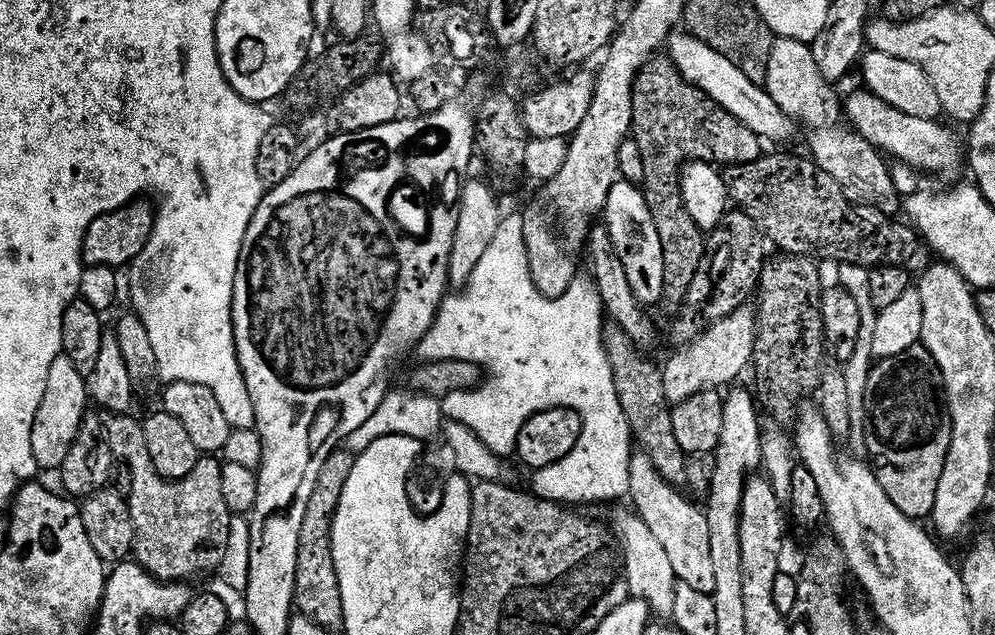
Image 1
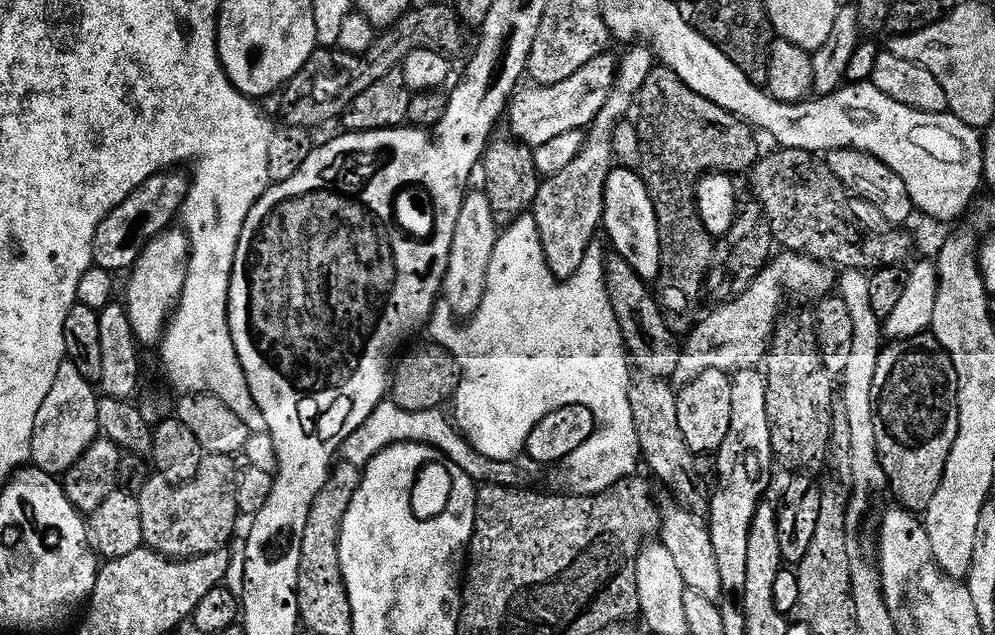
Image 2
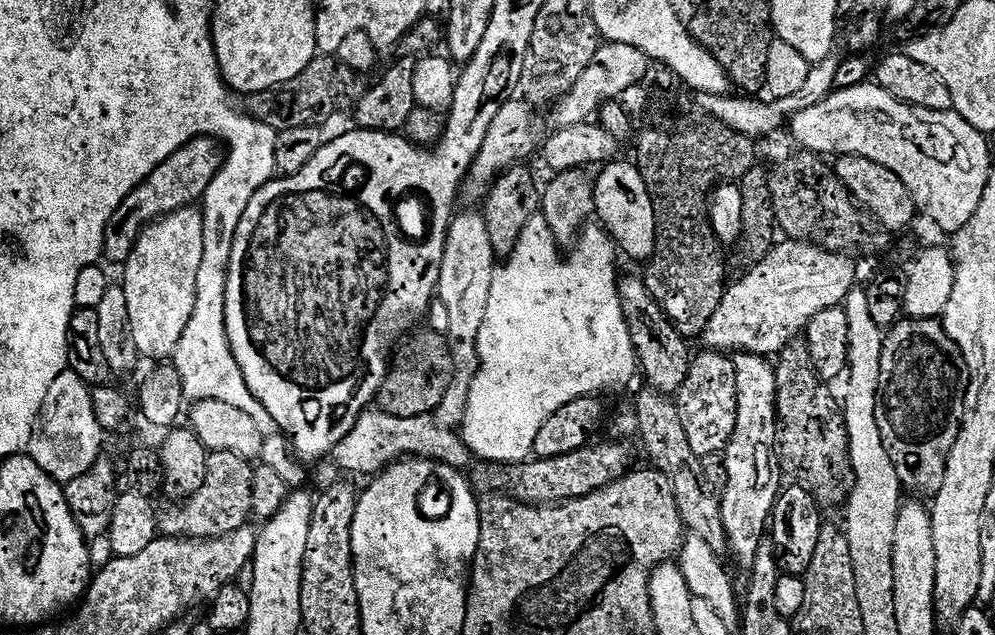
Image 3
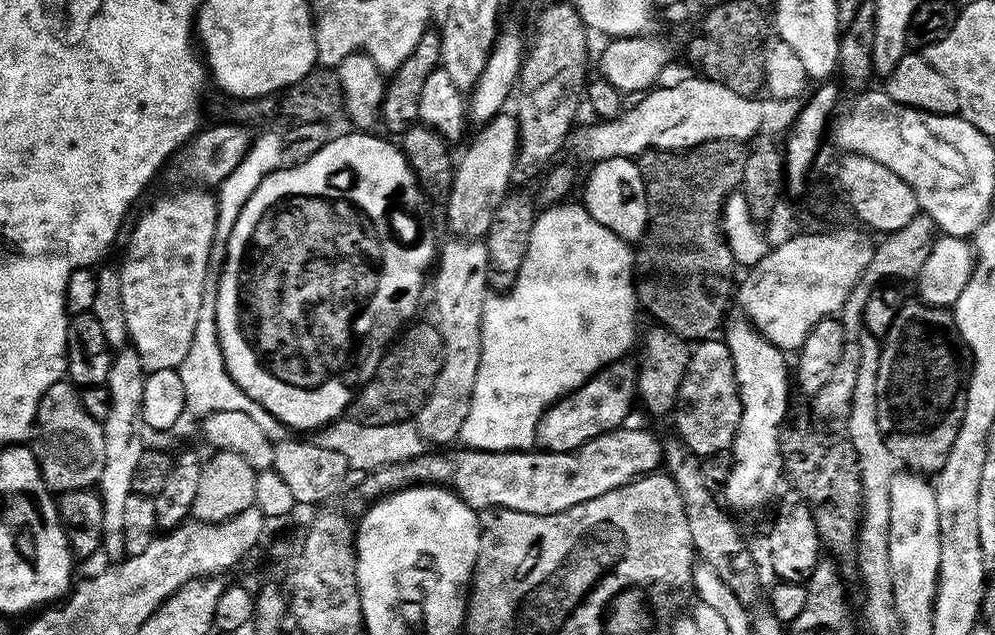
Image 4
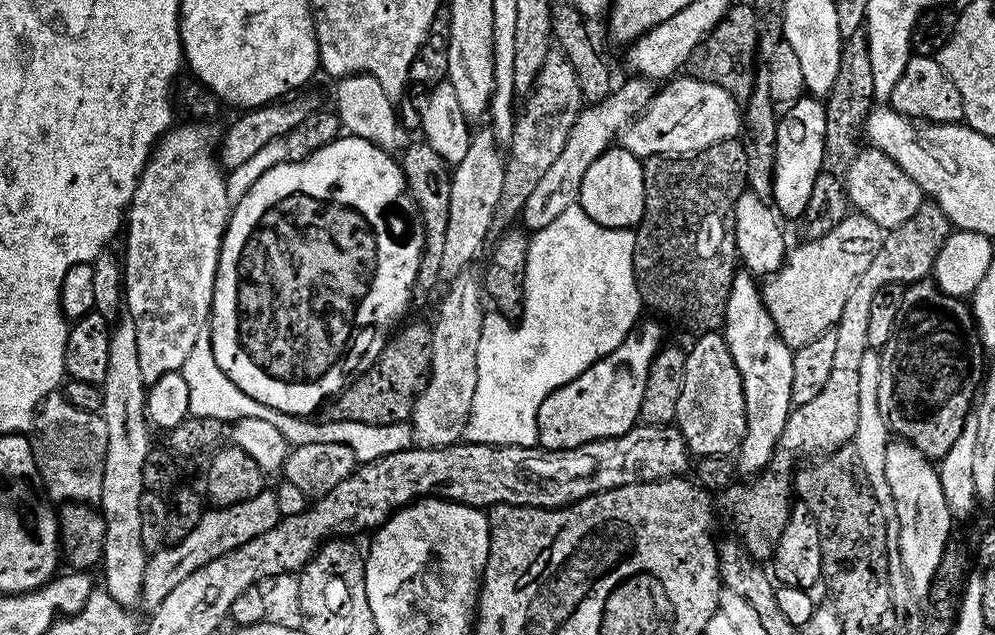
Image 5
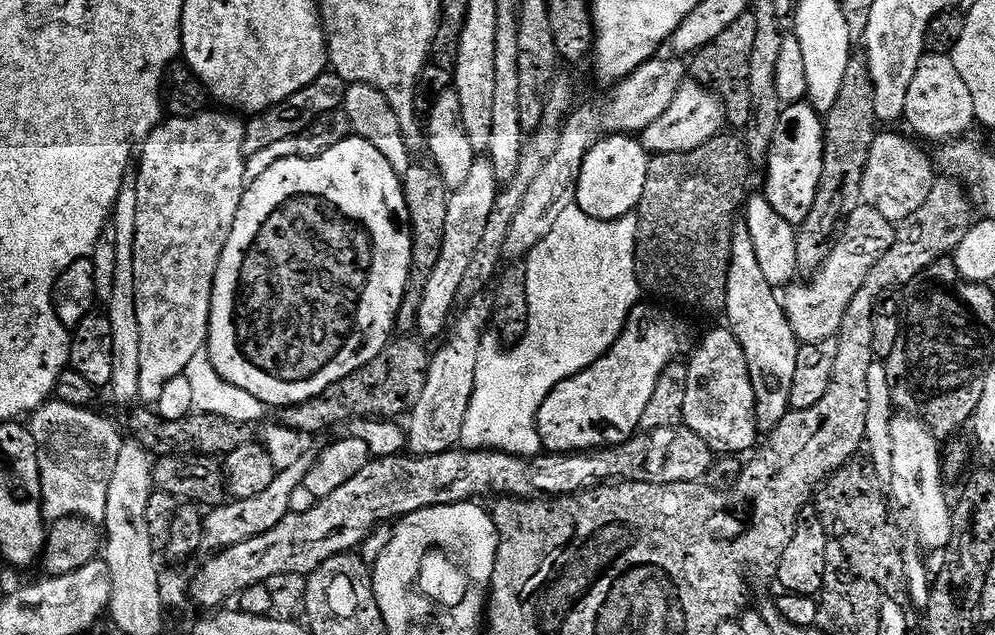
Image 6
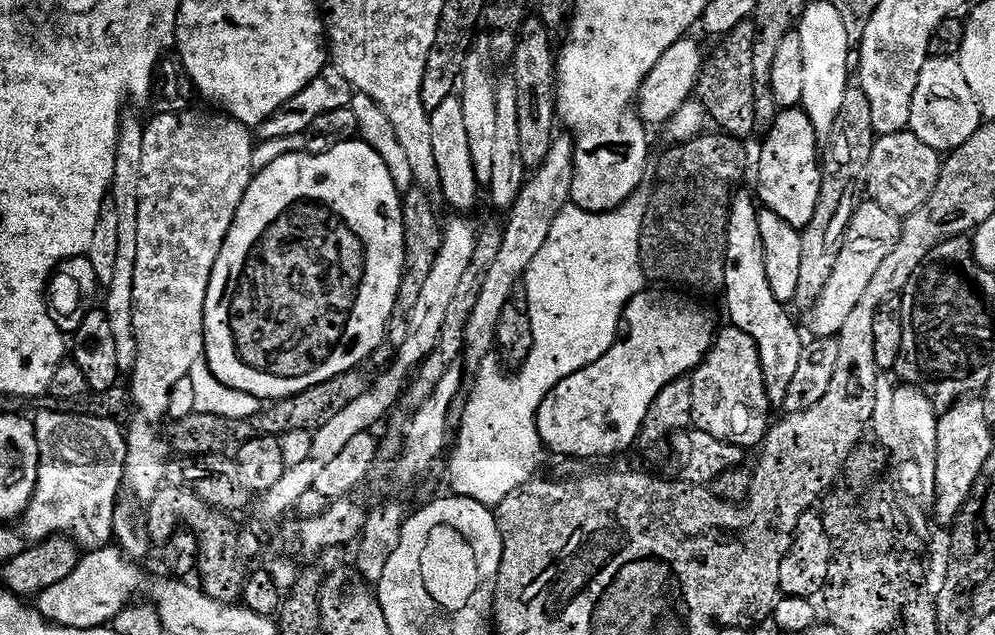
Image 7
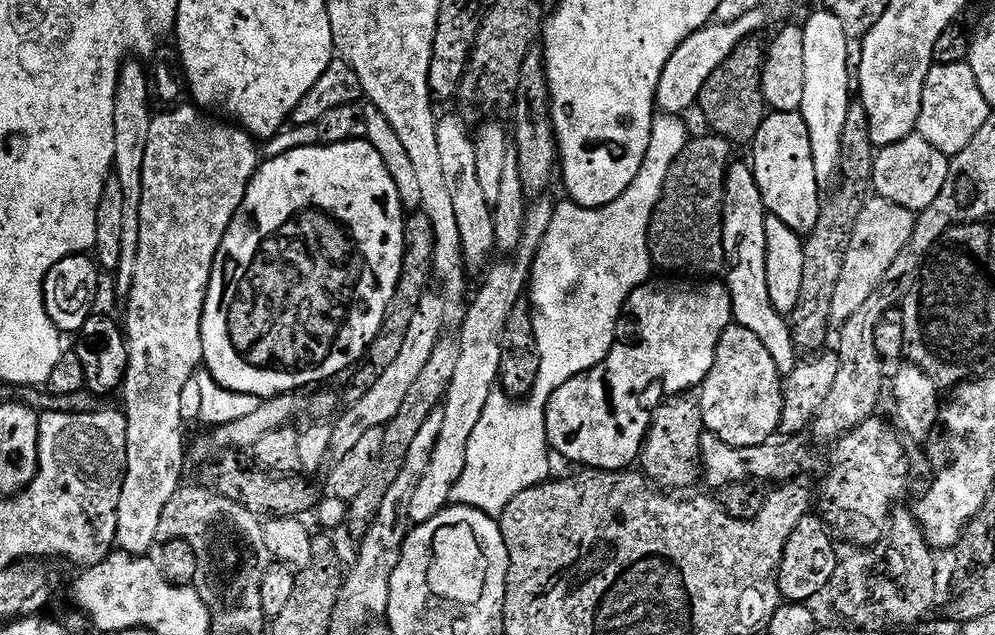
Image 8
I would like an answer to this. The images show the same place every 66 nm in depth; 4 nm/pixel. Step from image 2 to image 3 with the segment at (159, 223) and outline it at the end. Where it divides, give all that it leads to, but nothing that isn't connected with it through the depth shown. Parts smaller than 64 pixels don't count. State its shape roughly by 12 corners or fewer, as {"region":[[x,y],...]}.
{"region":[[199,136],[130,190],[106,226],[123,266],[152,223],[203,201],[225,145]]}

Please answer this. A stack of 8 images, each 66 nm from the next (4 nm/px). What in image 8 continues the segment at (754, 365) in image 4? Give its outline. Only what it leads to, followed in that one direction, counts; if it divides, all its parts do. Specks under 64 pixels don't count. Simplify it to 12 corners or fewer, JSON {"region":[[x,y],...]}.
{"region":[[751,163],[728,165],[722,238],[735,323],[781,377],[798,363],[766,286],[766,211]]}

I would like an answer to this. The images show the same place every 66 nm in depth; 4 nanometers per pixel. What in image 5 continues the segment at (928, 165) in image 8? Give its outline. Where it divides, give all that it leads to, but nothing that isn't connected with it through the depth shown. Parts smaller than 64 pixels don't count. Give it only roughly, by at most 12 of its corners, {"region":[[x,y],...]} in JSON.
{"region":[[874,147],[847,182],[851,207],[886,230],[926,202],[918,182]]}

